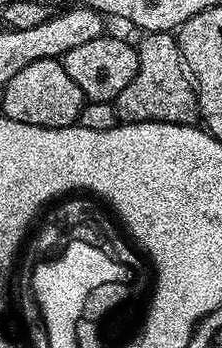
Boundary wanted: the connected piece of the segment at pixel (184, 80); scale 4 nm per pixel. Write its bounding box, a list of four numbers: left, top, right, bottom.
[115,32,199,125]

